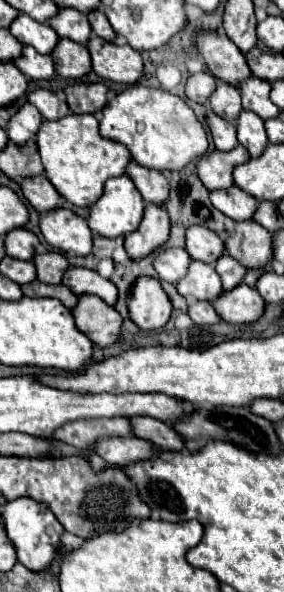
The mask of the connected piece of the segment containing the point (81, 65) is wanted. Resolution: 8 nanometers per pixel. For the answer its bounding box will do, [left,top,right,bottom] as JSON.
[50,38,92,80]

